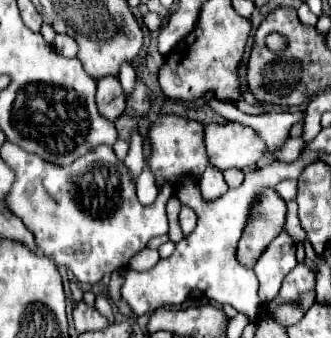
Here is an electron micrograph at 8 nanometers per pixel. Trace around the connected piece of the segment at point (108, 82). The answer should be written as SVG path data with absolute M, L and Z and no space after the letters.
M107 75L99 79L97 83L97 105L101 115L105 115L109 121L115 121L125 111L127 97L123 95L123 87L119 83L119 77Z

